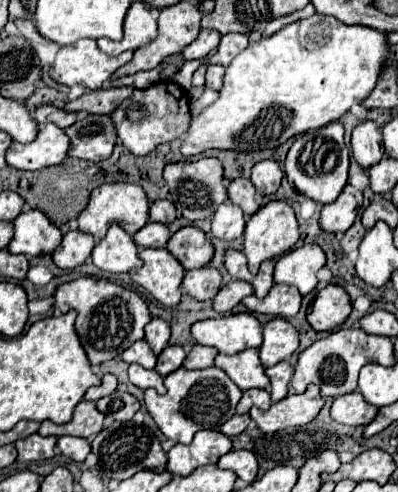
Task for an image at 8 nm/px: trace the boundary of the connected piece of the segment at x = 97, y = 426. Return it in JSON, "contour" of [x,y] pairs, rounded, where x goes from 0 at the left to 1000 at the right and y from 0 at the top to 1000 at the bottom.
{"contour":[[[196,817],[191,829],[186,829],[186,841],[181,841],[181,854],[166,858],[166,862],[141,862],[141,858],[126,858],[126,854],[111,854],[101,862],[101,874],[95,882],[101,886],[161,886],[161,882],[176,882],[176,886],[206,886],[206,890],[221,890],[231,882],[246,882],[261,866],[261,841],[251,841],[241,833],[241,821],[236,817]]]}

